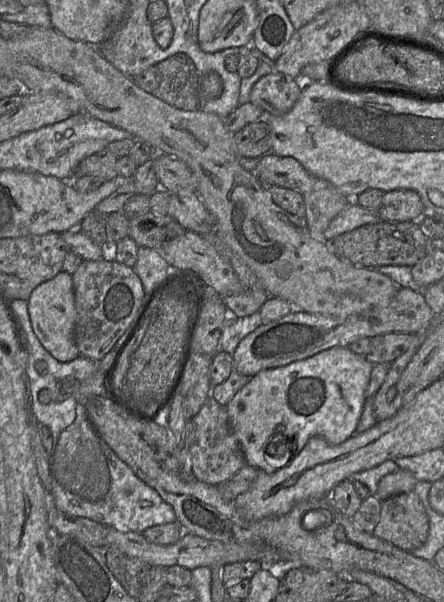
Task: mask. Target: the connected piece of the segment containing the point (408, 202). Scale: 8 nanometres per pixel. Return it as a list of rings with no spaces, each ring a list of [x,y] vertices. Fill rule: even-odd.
[[[400,189],[386,192],[376,211],[384,222],[420,223],[425,206],[416,191]]]

